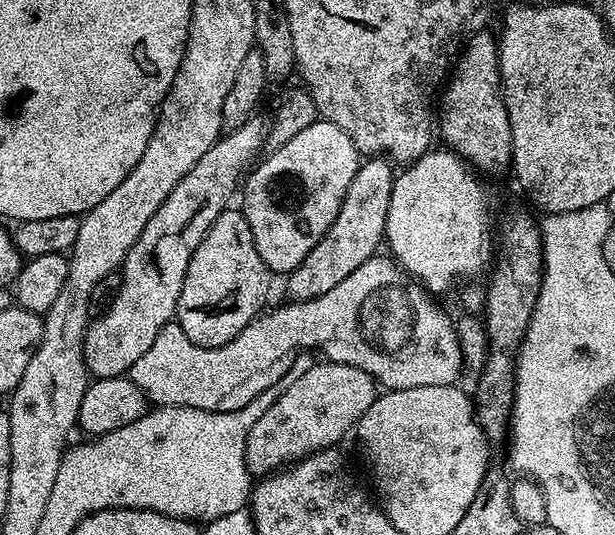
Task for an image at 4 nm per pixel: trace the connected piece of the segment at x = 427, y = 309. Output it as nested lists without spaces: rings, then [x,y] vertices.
[[[375,254],[368,262],[364,262],[364,266],[352,270],[352,274],[348,274],[348,278],[344,278],[344,282],[340,282],[334,289],[328,290],[328,294],[320,294],[311,300],[286,302],[283,308],[272,309],[273,307],[271,307],[269,310],[263,311],[261,314],[255,316],[253,322],[247,328],[240,330],[240,334],[236,334],[236,338],[232,338],[232,342],[228,342],[219,348],[196,346],[196,342],[192,342],[188,338],[188,334],[184,334],[184,330],[178,323],[171,322],[165,324],[160,330],[160,334],[156,334],[156,342],[152,342],[152,347],[145,354],[140,354],[140,359],[131,366],[128,375],[136,386],[140,386],[140,390],[145,394],[147,401],[151,405],[173,406],[176,408],[199,408],[200,410],[208,410],[209,412],[235,412],[236,410],[240,410],[240,406],[248,406],[248,402],[252,402],[252,398],[256,398],[261,392],[268,390],[268,386],[280,382],[280,378],[290,369],[292,362],[302,352],[310,352],[311,350],[315,350],[314,348],[319,348],[326,355],[323,357],[329,363],[347,364],[348,366],[356,366],[360,370],[364,370],[370,376],[373,376],[379,385],[386,390],[399,392],[400,390],[412,390],[416,386],[457,385],[459,383],[458,375],[464,372],[464,365],[460,342],[457,338],[455,321],[434,300],[437,299],[431,293],[427,292],[417,280],[413,279],[410,273],[397,260],[386,254]]]

